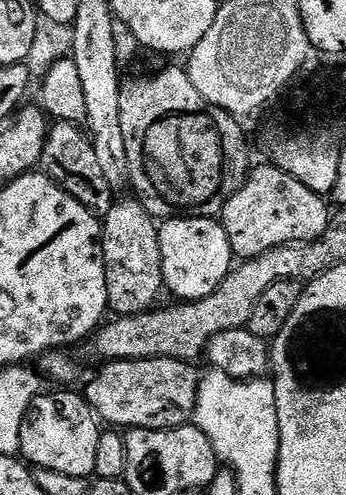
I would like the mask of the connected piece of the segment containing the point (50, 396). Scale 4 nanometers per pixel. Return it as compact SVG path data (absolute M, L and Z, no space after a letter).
M48 393L37 396L36 400L32 402L32 408L29 409L26 419L22 423L22 431L20 432L20 452L19 456L23 458L29 466L36 469L49 469L50 471L62 471L65 475L78 475L79 477L91 478L94 474L94 459L98 452L98 439L102 432L101 422L98 420L95 413L92 412L92 406L88 404L87 396L76 393Z

